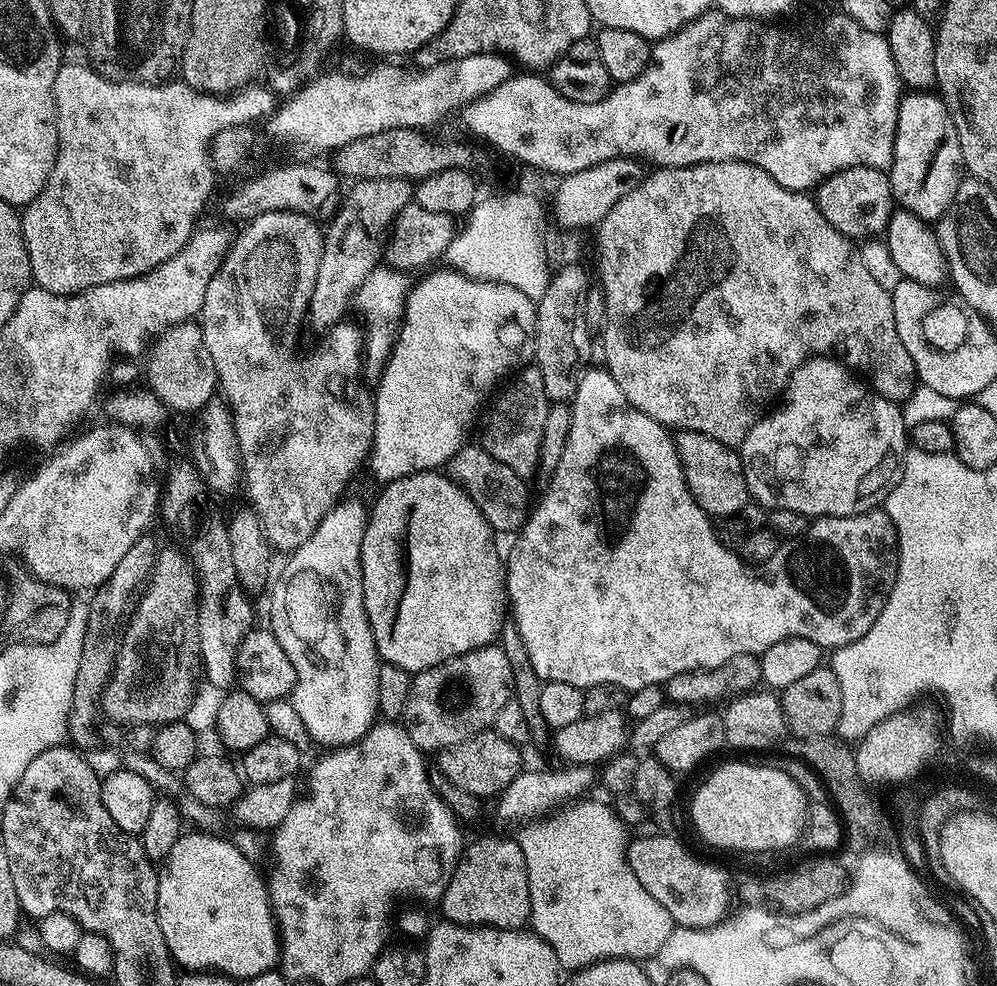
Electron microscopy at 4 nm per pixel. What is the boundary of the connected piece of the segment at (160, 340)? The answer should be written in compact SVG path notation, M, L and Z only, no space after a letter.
M181 322L165 328L155 337L148 361L142 364L142 372L148 375L147 387L173 413L189 412L195 414L207 400L218 392L218 381L210 350L204 346L199 323Z

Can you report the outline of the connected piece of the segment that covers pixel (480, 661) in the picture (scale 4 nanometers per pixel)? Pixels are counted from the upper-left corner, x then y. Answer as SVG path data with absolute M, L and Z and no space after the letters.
M495 643L450 658L412 676L402 726L421 753L433 754L495 725L498 710L513 699L509 659Z

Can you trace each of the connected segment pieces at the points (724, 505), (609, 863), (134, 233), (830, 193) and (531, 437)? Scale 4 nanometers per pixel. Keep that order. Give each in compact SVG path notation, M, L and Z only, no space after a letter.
M677 431L674 436L676 454L684 471L686 486L690 494L707 512L709 517L735 517L750 502L746 478L742 474L742 462L739 451L728 448L722 442L697 432Z
M586 799L557 807L551 814L529 823L529 828L518 836L526 858L531 931L548 944L564 970L579 970L598 960L627 958L640 962L643 956L655 957L674 927L666 906L654 902L646 894L646 886L630 870L624 840L626 828L613 811L613 805Z
M61 63L58 74L54 78L52 97L56 103L56 134L58 150L54 170L50 170L50 178L46 186L22 212L20 229L24 232L26 250L30 258L33 281L39 287L50 290L59 296L72 296L75 292L84 292L94 286L102 286L119 280L133 280L151 268L157 268L162 262L174 258L197 227L196 219L208 200L212 190L214 168L210 163L210 152L206 147L211 145L213 133L208 132L208 103L205 93L197 92L189 84L183 82L165 82L162 84L120 84L116 80L108 80L99 76L87 63Z
M854 166L835 172L815 189L814 199L818 210L822 210L830 226L856 242L879 237L887 229L894 211L892 184L888 181L888 172L870 166Z
M525 366L515 373L516 381L497 398L491 401L492 409L484 420L484 433L478 437L479 443L498 462L510 466L514 474L525 478L535 477L539 469L539 446L542 445L542 426L546 422L548 395L544 393L544 383L540 369Z

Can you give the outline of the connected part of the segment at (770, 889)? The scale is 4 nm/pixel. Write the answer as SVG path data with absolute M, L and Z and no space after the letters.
M804 858L793 872L780 872L777 876L768 876L763 880L760 876L744 876L740 880L740 896L750 908L762 908L765 912L775 912L782 916L797 916L803 912L814 912L823 909L829 902L835 901L846 891L844 868L836 858Z

